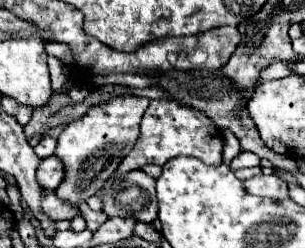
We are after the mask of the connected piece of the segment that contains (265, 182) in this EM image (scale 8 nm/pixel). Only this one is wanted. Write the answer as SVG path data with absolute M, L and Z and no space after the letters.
M259 175L245 181L245 189L251 195L269 197L269 199L285 199L287 197L287 183L277 175Z

